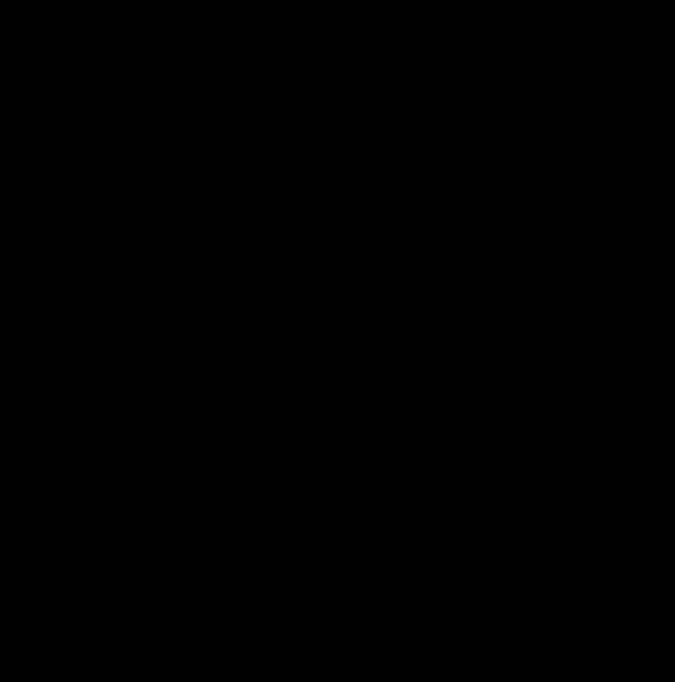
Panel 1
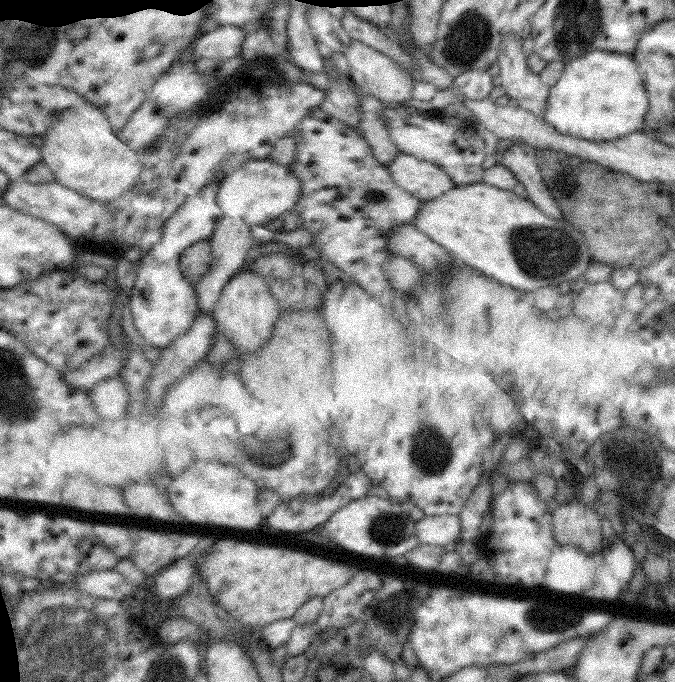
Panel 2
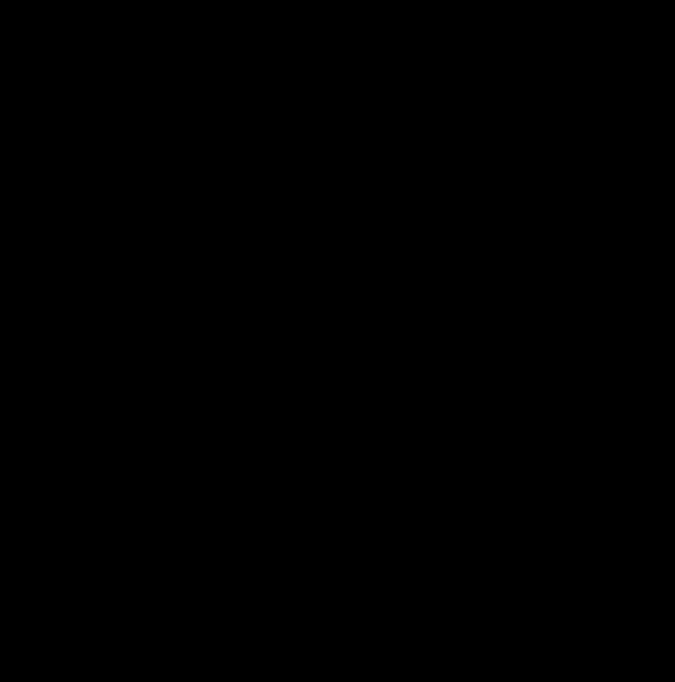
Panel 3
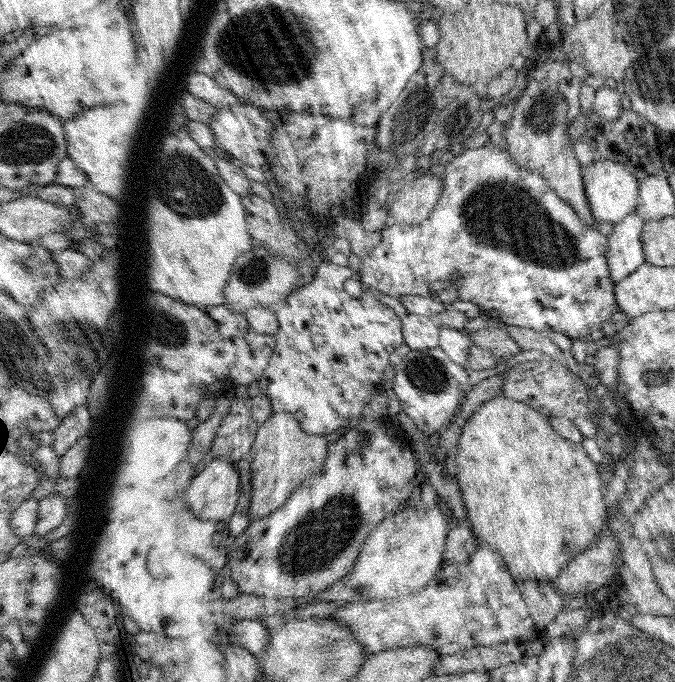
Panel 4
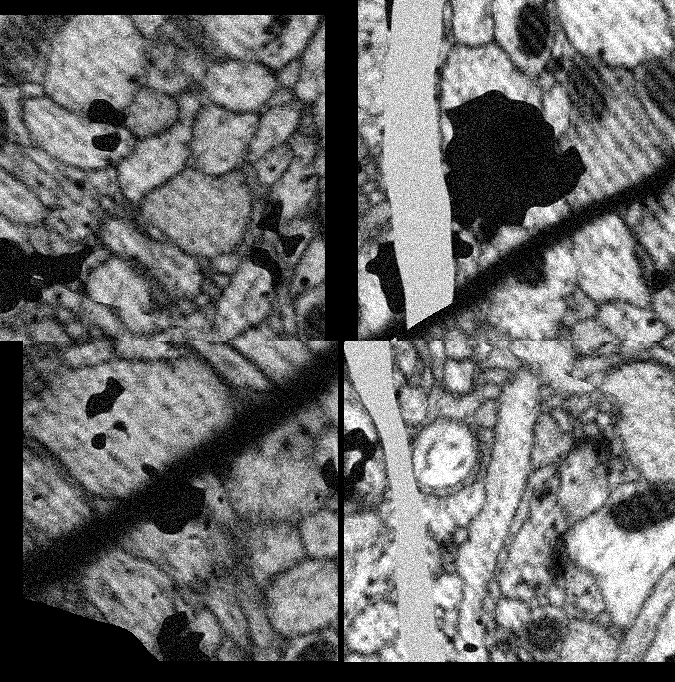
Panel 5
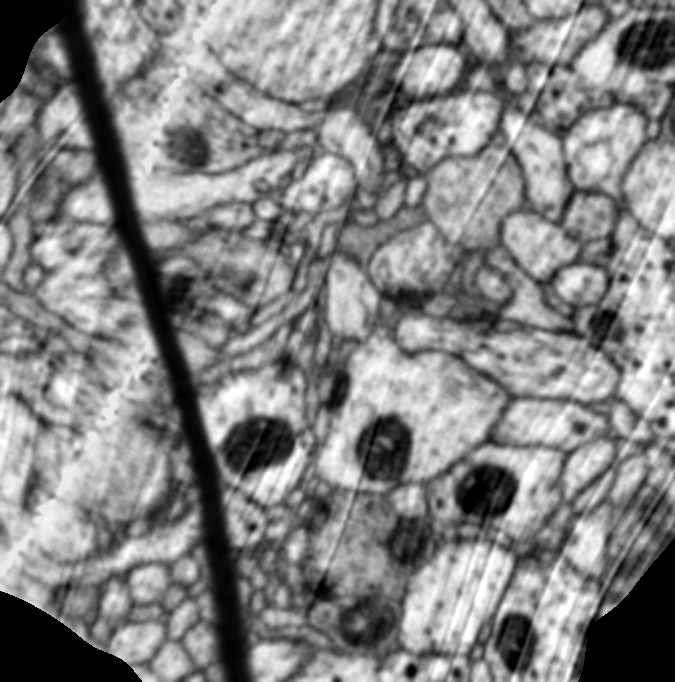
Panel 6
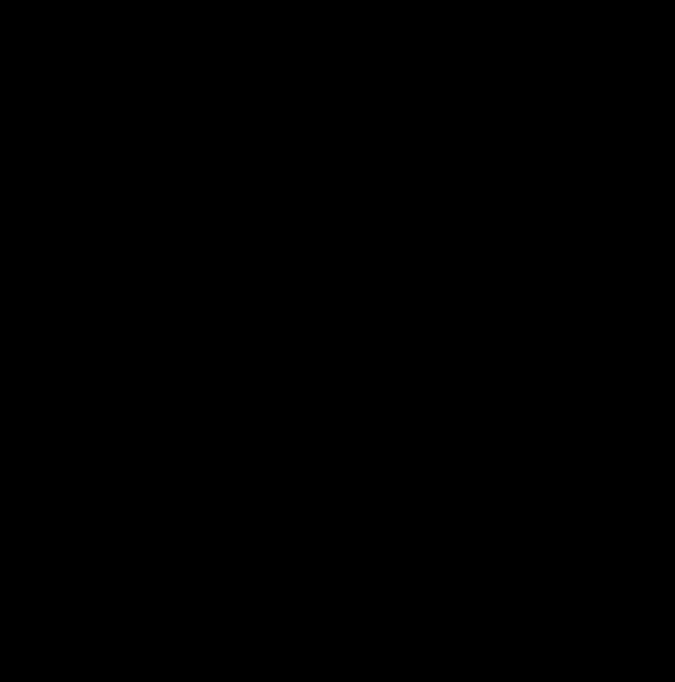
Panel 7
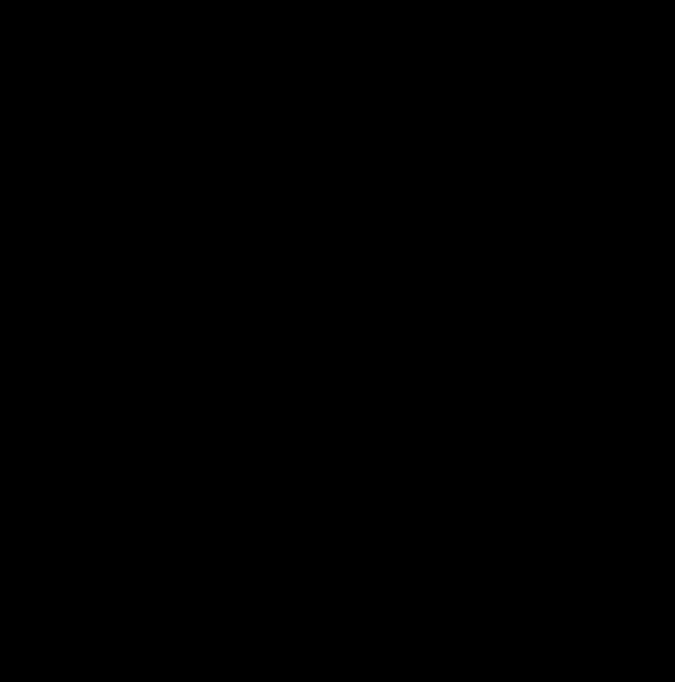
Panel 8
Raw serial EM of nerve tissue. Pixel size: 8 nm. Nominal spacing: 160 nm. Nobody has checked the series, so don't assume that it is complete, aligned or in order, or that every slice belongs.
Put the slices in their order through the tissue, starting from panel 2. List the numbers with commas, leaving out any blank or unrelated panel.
2, 4, 6, 5

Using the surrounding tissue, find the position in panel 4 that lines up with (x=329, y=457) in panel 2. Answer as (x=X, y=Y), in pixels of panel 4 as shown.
(x=365, y=436)

